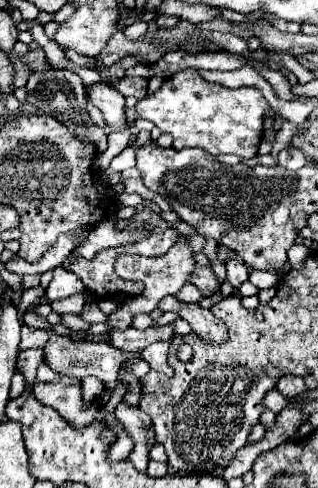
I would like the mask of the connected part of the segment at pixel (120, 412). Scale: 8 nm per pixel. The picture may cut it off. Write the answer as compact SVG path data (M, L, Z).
M119 403L115 409L115 415L123 423L123 427L131 433L131 437L135 441L135 449L129 455L131 463L139 471L145 471L147 463L149 463L149 451L155 445L153 421L149 419L149 415L145 415L145 411L141 411L139 407L131 407L127 403Z

